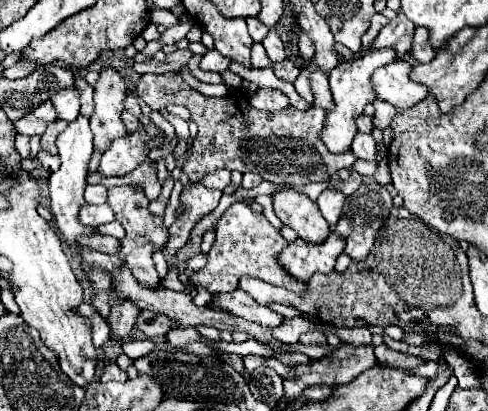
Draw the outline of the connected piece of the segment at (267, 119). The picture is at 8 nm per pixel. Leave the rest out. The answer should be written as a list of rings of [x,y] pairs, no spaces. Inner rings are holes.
[[[177,73],[141,75],[137,81],[137,95],[153,111],[165,111],[169,103],[189,109],[191,119],[199,127],[193,153],[183,165],[183,173],[189,181],[199,181],[203,175],[217,169],[229,169],[239,173],[257,173],[265,181],[297,187],[335,177],[337,171],[349,169],[355,163],[351,151],[341,157],[331,157],[327,147],[319,141],[325,121],[325,109],[321,107],[309,107],[307,111],[297,111],[293,107],[283,111],[259,111],[249,105],[243,89],[233,89],[225,97],[205,97],[191,89]]]

